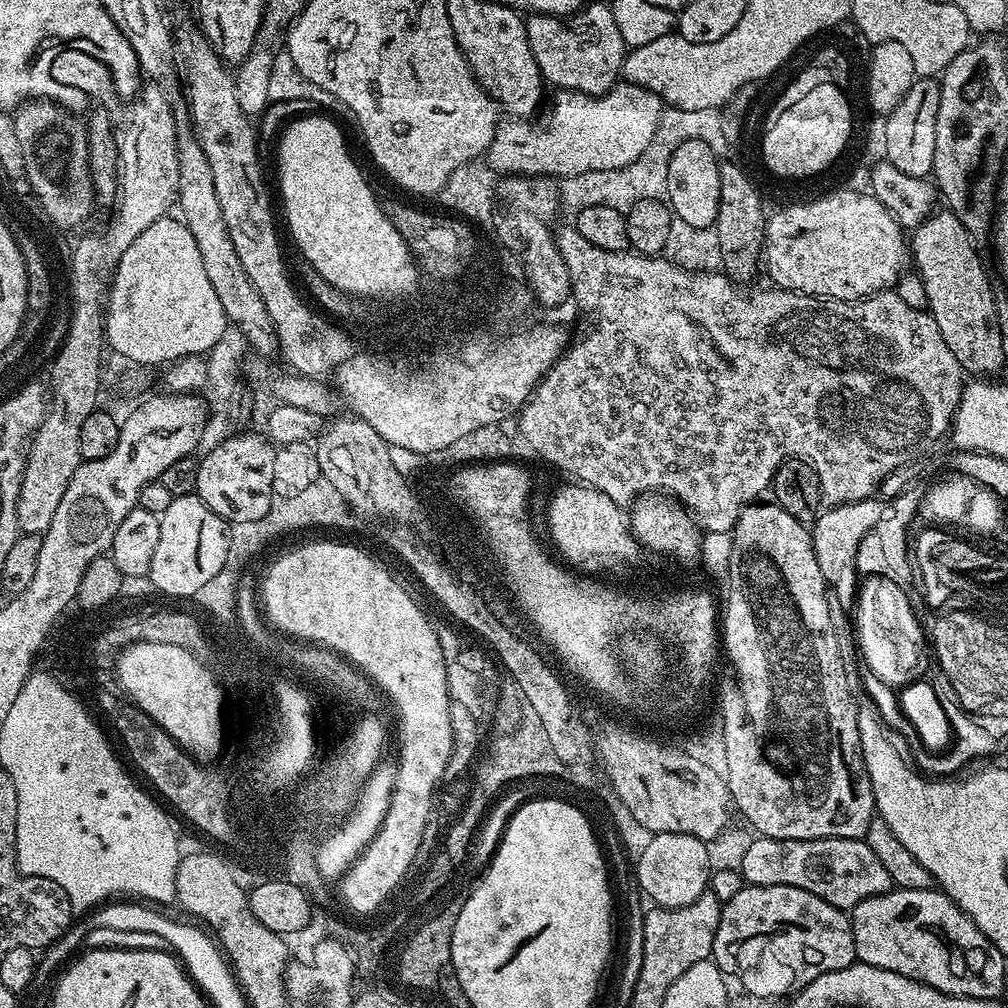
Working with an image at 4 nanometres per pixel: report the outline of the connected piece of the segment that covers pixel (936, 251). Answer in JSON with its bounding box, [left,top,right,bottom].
[910,210,1006,378]

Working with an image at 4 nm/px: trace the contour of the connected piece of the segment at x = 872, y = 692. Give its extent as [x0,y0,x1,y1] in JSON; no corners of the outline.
[864,672,998,778]

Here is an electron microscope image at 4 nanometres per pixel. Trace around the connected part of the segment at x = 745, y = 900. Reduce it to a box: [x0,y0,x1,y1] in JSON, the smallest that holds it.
[711,884,857,997]

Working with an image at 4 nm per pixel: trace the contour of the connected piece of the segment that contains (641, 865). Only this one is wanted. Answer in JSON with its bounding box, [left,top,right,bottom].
[636,832,714,908]

